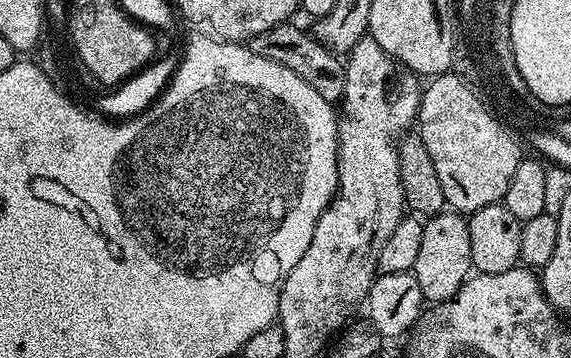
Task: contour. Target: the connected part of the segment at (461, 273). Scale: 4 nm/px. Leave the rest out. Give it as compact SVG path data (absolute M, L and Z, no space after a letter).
M451 210L427 217L422 230L422 246L411 270L412 275L418 278L418 290L422 290L425 301L432 306L445 304L462 287L472 271L467 219Z

